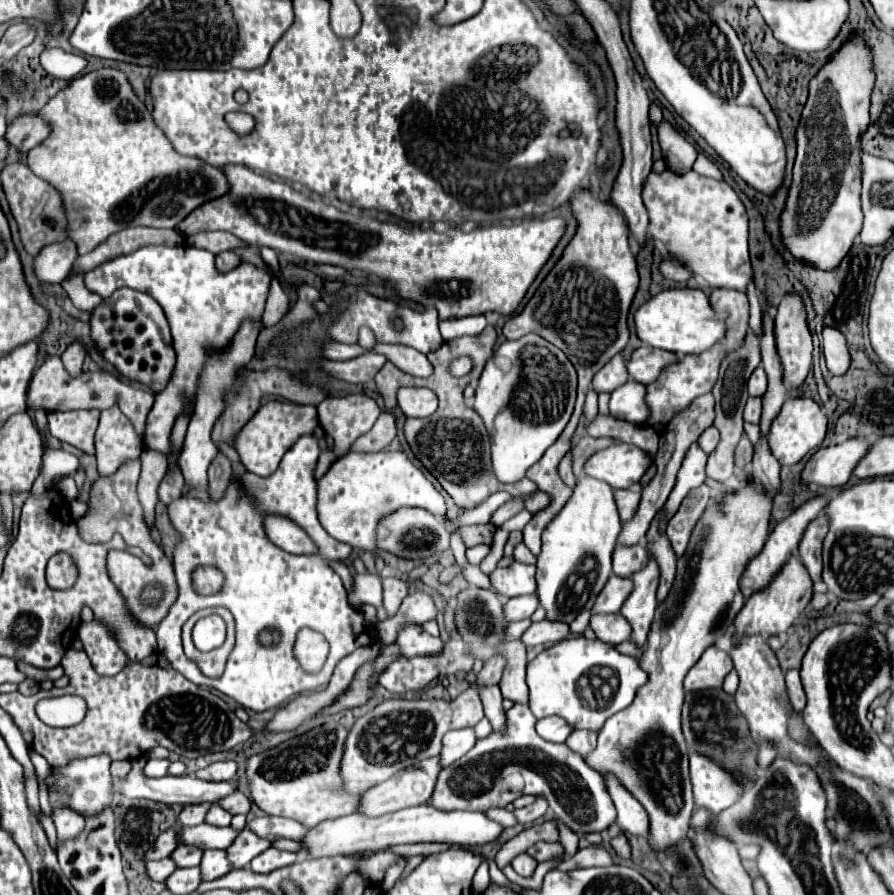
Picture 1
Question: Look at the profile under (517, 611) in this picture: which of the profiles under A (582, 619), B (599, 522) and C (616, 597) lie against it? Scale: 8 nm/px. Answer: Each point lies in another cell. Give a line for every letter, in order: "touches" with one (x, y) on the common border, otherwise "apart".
A: apart
B: touches (537, 598)
C: apart

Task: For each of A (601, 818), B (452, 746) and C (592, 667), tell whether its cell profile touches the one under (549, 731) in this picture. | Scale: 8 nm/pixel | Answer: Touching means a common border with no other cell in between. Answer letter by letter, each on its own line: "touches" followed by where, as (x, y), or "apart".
A: touches (544, 738)
B: apart
C: touches (560, 718)

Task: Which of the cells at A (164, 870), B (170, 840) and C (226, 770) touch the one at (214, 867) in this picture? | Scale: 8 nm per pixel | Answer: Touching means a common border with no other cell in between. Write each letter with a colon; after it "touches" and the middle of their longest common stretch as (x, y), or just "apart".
A: apart
B: apart
C: apart

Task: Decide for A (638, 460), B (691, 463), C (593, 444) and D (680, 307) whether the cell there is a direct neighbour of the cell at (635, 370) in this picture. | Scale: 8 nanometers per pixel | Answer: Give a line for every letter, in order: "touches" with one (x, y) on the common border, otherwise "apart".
A: apart
B: apart
C: apart
D: touches (661, 348)

